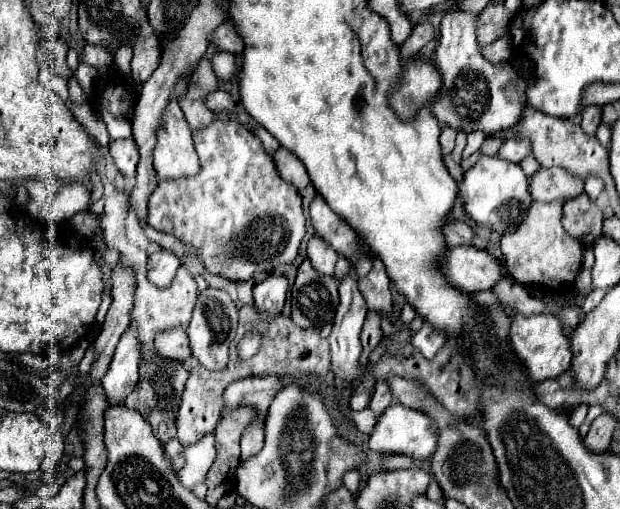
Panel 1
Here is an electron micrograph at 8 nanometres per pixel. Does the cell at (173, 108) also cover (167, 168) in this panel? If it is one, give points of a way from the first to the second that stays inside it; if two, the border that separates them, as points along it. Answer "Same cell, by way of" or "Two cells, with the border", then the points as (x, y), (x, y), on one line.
Same cell, by way of (171, 128), (170, 144)

